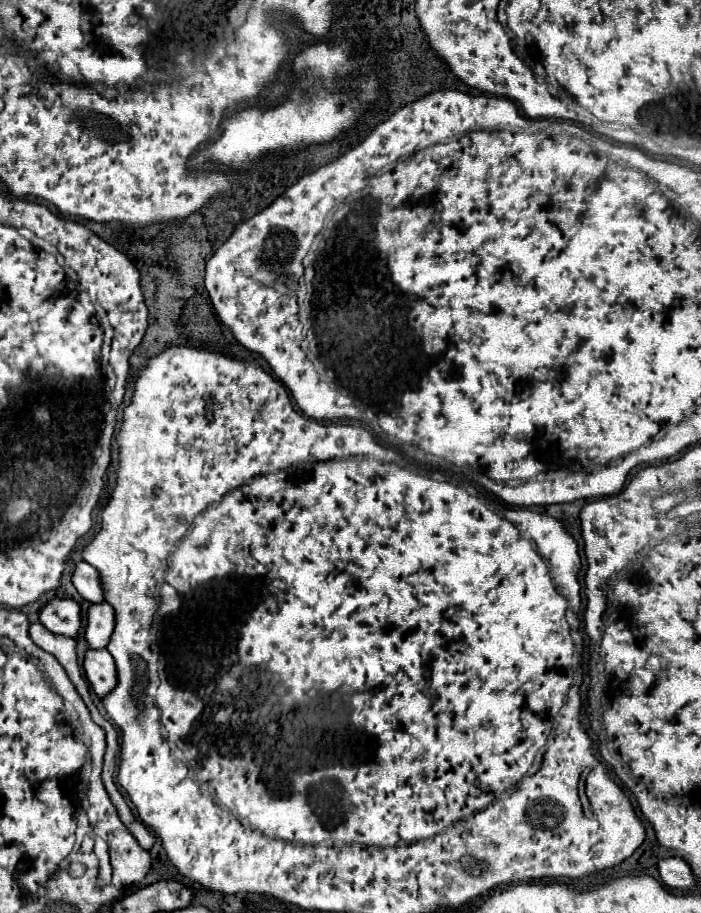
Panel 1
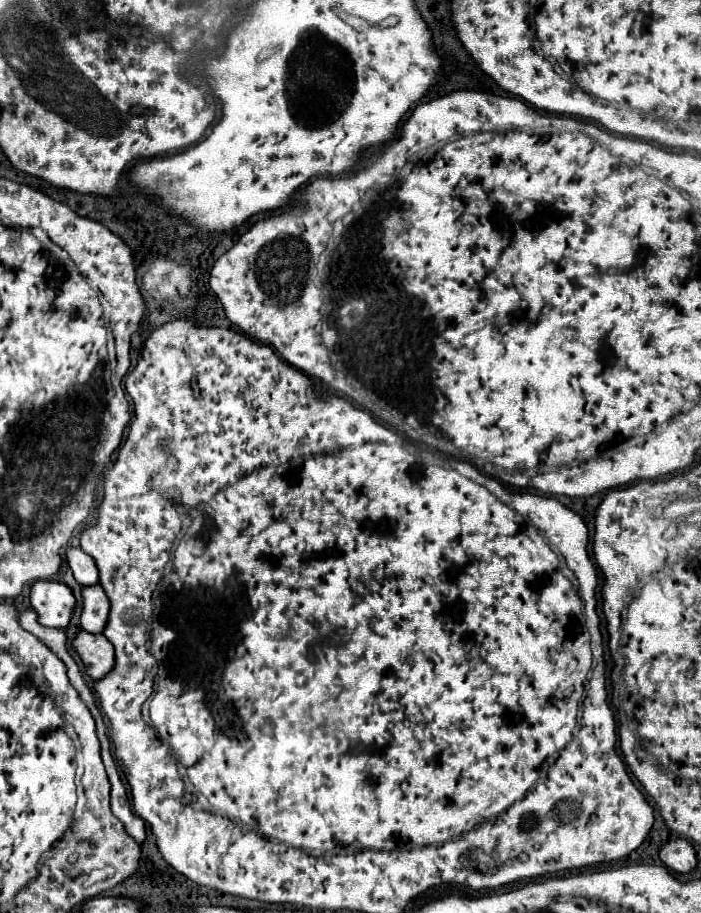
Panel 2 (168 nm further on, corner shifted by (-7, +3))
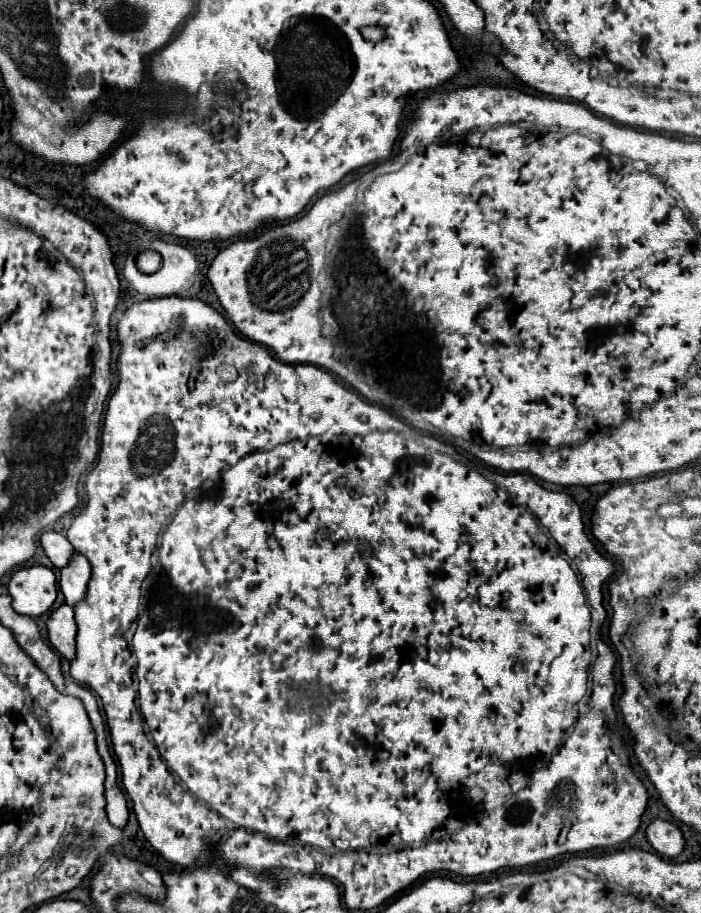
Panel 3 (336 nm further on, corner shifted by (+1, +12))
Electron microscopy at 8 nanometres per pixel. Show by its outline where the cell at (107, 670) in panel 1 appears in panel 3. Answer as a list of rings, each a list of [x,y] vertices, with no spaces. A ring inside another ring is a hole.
[[[63,604],[51,614],[51,618],[47,620],[47,632],[49,632],[51,644],[59,650],[59,654],[65,656],[67,660],[73,660],[77,654],[77,648],[75,648],[77,624],[75,624],[75,612],[71,606]]]

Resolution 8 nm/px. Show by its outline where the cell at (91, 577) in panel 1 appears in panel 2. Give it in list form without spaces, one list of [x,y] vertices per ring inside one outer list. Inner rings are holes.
[[[69,547],[67,549],[67,563],[73,571],[73,577],[79,585],[95,585],[99,583],[95,559],[91,559],[83,549]]]

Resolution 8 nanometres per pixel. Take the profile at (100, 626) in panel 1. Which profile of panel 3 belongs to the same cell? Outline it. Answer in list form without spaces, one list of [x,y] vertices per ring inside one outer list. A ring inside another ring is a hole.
[[[83,554],[73,556],[71,564],[67,564],[67,568],[61,568],[59,588],[65,596],[65,604],[75,606],[85,598],[89,578],[91,578],[91,564]]]

